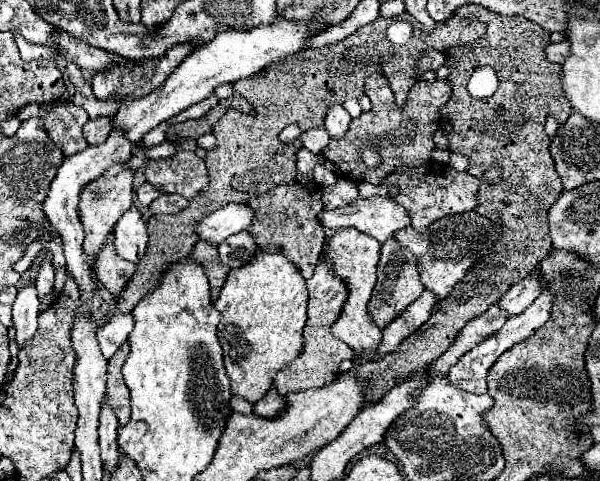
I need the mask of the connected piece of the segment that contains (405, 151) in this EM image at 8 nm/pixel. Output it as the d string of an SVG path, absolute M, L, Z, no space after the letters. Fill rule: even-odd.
M381 74L369 76L369 80L365 80L365 94L371 100L371 110L355 118L349 126L349 132L343 138L331 140L329 146L323 150L323 156L339 166L343 178L357 182L371 182L371 184L379 184L397 166L415 168L427 164L431 160L431 152L435 150L433 134L437 132L437 124L439 124L439 108L449 100L449 92L451 90L445 80L435 80L435 82L417 80L417 84L409 90L405 108L399 110L393 104L393 92L387 84L387 78ZM363 148L371 148L377 154L381 154L383 158L381 166L367 168L359 160L359 152Z

